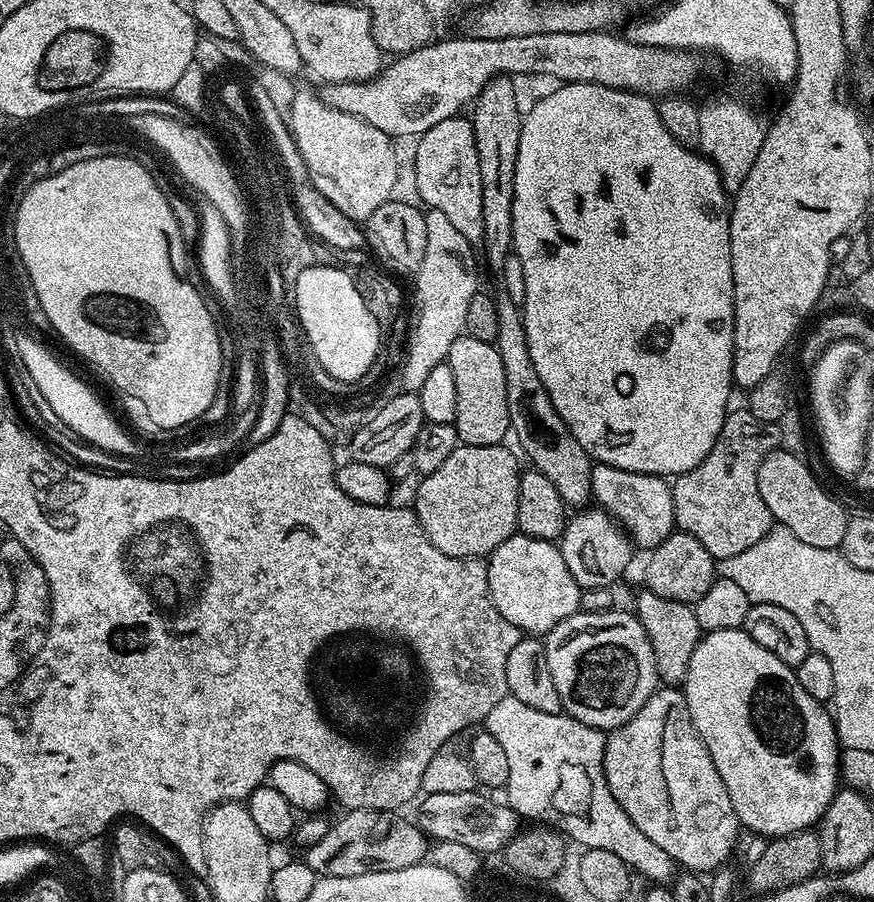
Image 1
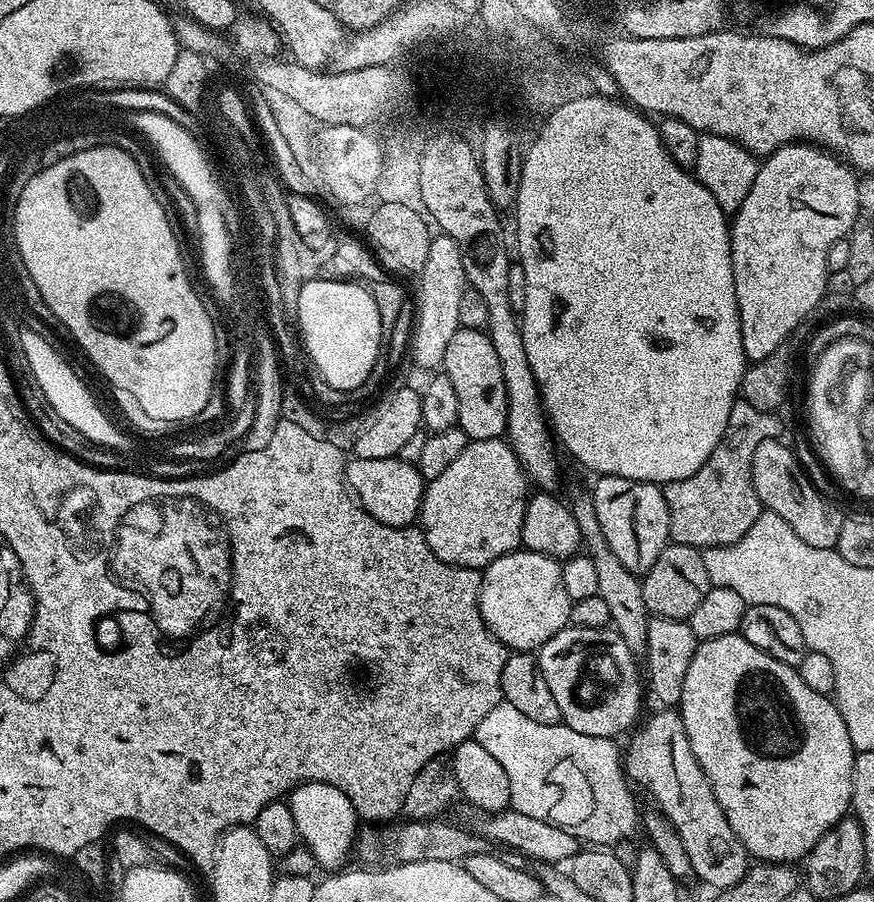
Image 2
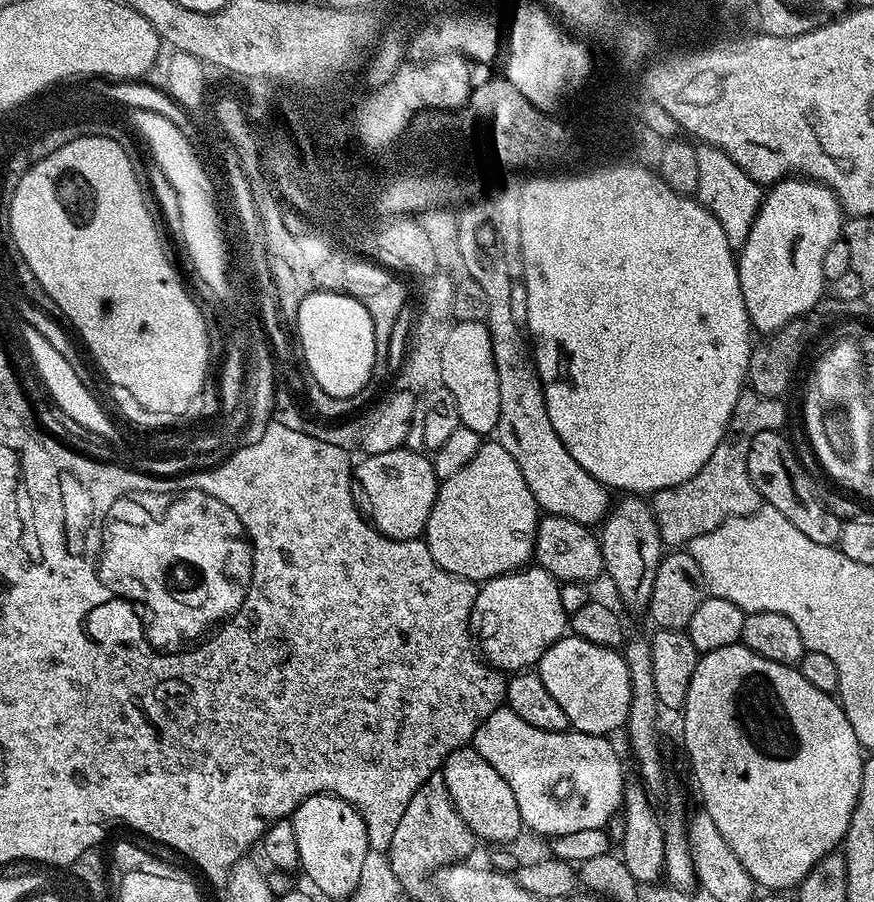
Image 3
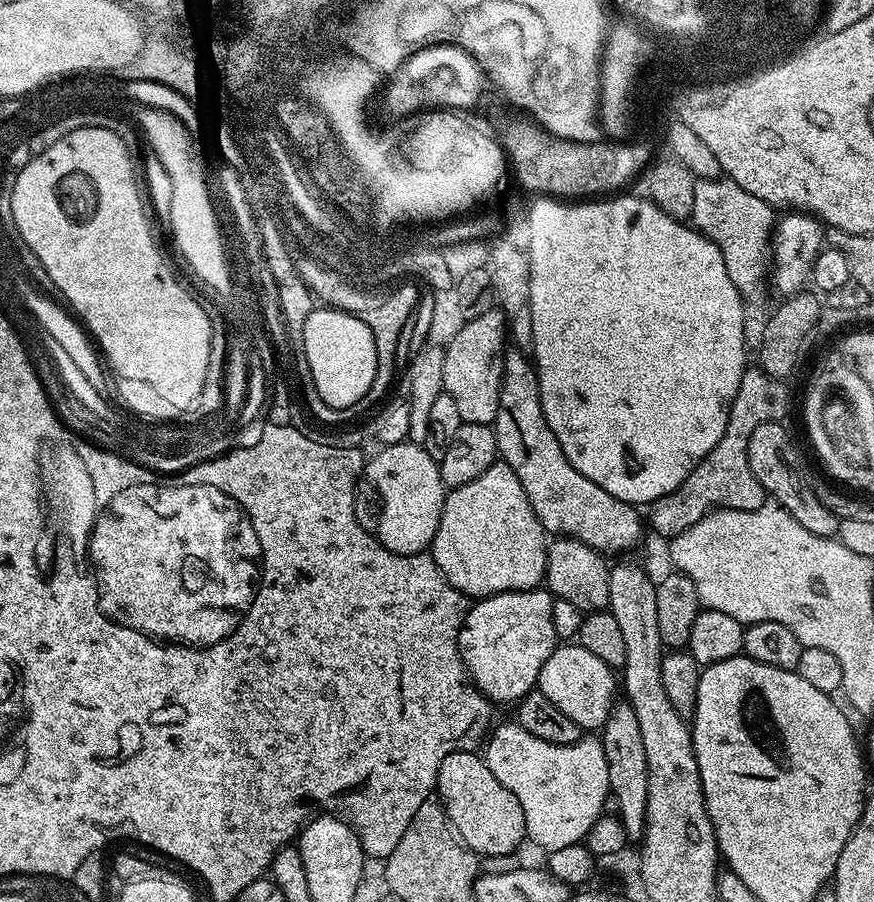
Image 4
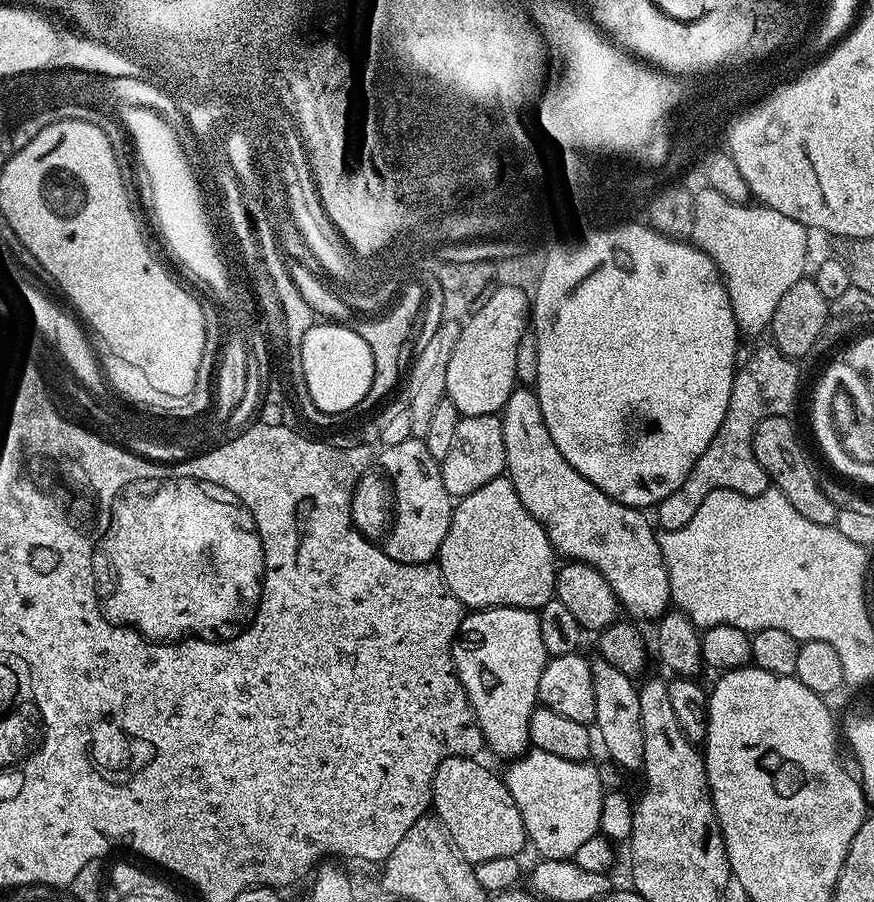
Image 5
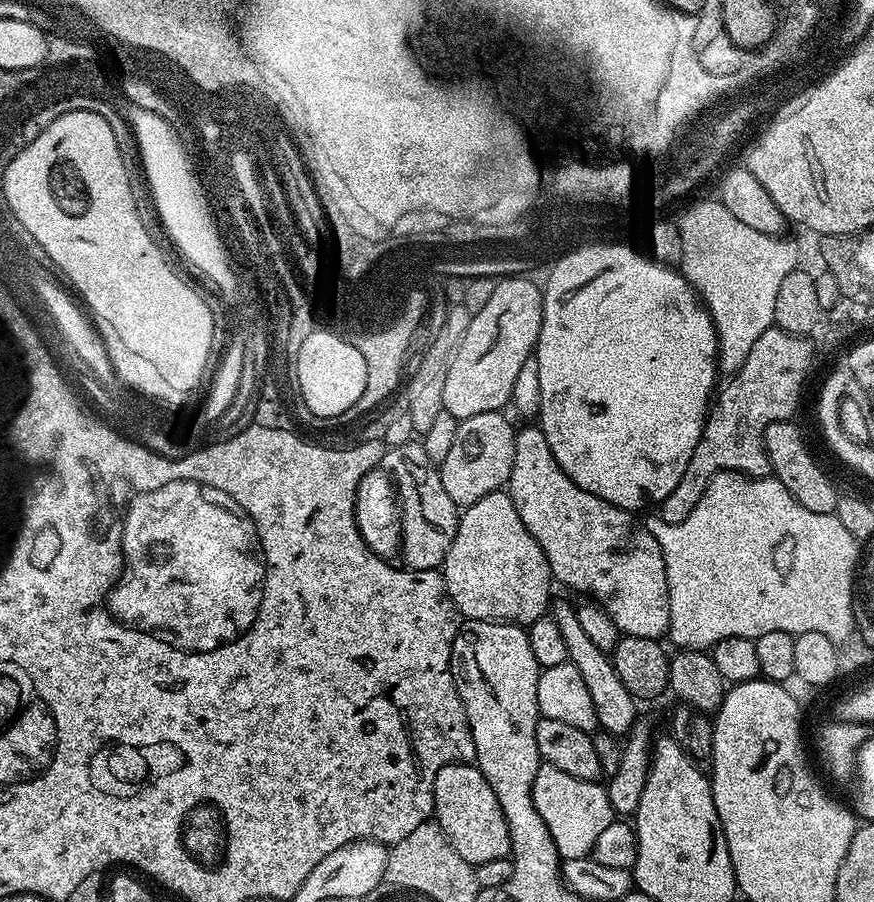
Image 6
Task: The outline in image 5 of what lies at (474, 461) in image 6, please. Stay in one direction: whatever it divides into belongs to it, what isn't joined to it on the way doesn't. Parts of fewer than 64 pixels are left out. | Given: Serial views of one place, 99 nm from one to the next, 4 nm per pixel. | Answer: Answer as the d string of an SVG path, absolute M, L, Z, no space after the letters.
M461 416L454 433L454 443L450 445L450 454L440 461L442 486L446 486L453 498L459 498L474 494L474 490L505 475L505 472L506 442L502 439L500 416Z

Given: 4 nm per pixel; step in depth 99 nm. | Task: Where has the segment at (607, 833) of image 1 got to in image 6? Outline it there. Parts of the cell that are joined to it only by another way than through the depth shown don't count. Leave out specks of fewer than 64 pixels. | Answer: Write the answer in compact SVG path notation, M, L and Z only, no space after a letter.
M541 763L532 783L532 801L538 814L542 814L542 822L546 822L546 830L550 830L550 838L554 838L554 846L561 861L591 856L594 841L614 819L610 798L603 783L574 778L558 770L558 766L546 763Z

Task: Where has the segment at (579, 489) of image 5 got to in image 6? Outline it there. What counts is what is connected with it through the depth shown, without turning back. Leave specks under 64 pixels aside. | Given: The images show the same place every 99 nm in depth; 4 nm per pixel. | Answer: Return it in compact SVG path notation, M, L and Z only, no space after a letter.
M521 427L516 434L514 450L514 470L510 470L506 491L514 502L514 510L518 510L518 518L522 518L526 530L530 530L538 546L542 546L553 577L576 592L592 592L591 599L610 614L621 634L660 640L668 631L670 598L666 566L654 534L650 534L643 523L639 524L627 508L614 506L579 488L558 466L550 442L546 442L546 434L540 427Z

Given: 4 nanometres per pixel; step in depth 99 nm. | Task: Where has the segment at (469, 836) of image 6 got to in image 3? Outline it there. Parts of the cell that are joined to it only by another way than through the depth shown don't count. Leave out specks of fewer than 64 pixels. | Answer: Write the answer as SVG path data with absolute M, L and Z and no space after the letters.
M471 746L454 750L447 756L442 765L442 775L453 806L458 814L462 814L462 822L466 822L477 841L489 840L492 846L511 845L511 840L522 832L524 823L522 814L518 814L514 790L510 790L506 778L502 778L502 774L498 774L498 770L494 770L494 766L490 766L490 762L486 762L486 758Z

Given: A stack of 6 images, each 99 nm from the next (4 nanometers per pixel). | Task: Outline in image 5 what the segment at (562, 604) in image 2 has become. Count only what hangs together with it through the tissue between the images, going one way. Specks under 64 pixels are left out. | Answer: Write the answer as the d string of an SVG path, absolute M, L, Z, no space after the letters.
M481 608L472 610L461 619L460 630L452 641L452 663L458 679L468 695L485 745L496 756L519 758L529 751L528 727L538 707L538 682L550 657L542 646L539 611L530 608Z

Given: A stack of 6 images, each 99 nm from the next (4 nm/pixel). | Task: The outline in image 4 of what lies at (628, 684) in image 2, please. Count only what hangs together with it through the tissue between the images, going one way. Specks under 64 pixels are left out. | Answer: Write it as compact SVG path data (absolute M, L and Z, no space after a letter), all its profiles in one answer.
M579 642L561 643L546 658L540 671L538 691L546 694L562 714L566 714L573 722L578 722L581 730L588 728L603 729L606 718L610 714L614 703L612 695L618 692L618 680L614 677L614 670L602 662L602 658L590 654Z

